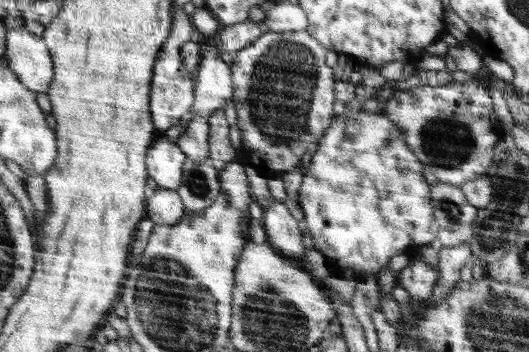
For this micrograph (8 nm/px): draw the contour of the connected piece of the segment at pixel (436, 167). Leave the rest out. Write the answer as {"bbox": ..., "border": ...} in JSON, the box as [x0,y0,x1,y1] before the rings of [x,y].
{"bbox":[385,77,506,186],"border":[[[476,77],[465,82],[452,81],[435,87],[424,85],[393,92],[385,103],[385,115],[401,129],[406,143],[439,181],[457,186],[486,175],[492,167],[493,149],[506,134],[502,123],[495,117],[487,82]]]}

